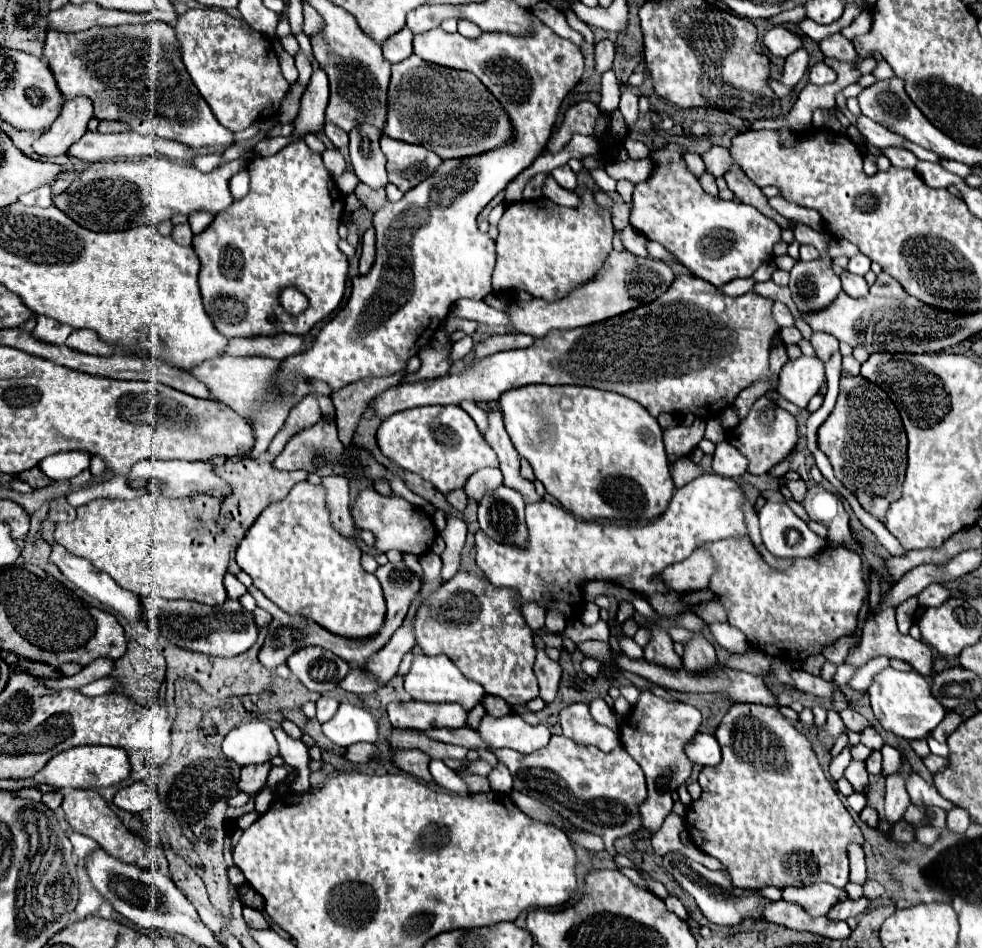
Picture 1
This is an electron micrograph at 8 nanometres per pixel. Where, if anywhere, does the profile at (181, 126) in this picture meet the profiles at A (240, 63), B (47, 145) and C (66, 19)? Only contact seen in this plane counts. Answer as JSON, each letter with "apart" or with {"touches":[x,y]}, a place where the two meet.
{"A":{"touches":[196,87]},"B":{"touches":[86,98]},"C":{"touches":[130,23]}}

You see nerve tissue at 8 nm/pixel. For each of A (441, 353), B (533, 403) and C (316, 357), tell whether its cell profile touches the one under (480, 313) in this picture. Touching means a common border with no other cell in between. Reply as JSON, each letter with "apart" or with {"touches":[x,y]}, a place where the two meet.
{"A":"apart","B":"apart","C":{"touches":[464,298]}}

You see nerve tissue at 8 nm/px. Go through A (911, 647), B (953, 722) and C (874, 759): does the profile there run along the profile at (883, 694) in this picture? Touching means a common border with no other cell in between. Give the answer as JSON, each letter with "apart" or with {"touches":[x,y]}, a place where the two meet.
{"A":{"touches":[919,673]},"B":{"touches":[939,722]},"C":"apart"}

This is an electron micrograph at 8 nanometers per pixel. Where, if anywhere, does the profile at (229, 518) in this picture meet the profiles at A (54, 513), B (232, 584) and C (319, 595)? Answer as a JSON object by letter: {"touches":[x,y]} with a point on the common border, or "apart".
{"A":{"touches":[70,521]},"B":{"touches":[225,586]},"C":{"touches":[265,508]}}

